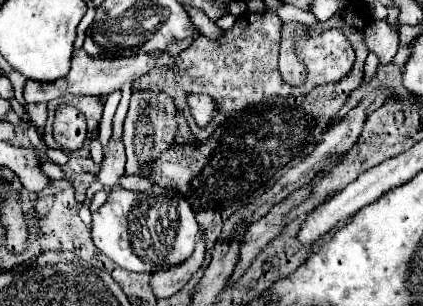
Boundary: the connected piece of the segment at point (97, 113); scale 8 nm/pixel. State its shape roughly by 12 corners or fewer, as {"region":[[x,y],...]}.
{"region":[[65,96],[69,104],[85,112],[87,140],[101,122],[99,96]]}

